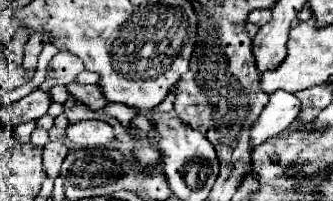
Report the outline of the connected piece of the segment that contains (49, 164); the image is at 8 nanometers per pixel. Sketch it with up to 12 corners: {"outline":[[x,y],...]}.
{"outline":[[48,142],[42,152],[44,172],[60,174],[68,154],[62,142]]}

